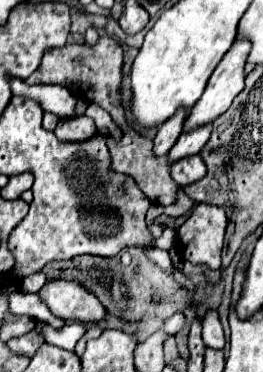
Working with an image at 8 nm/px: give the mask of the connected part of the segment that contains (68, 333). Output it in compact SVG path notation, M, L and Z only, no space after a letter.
M34 320L36 324L36 332L44 336L46 342L54 344L54 346L64 346L64 350L74 350L76 342L80 340L80 336L84 334L84 326L80 322L66 322L62 328L54 328L44 320Z

